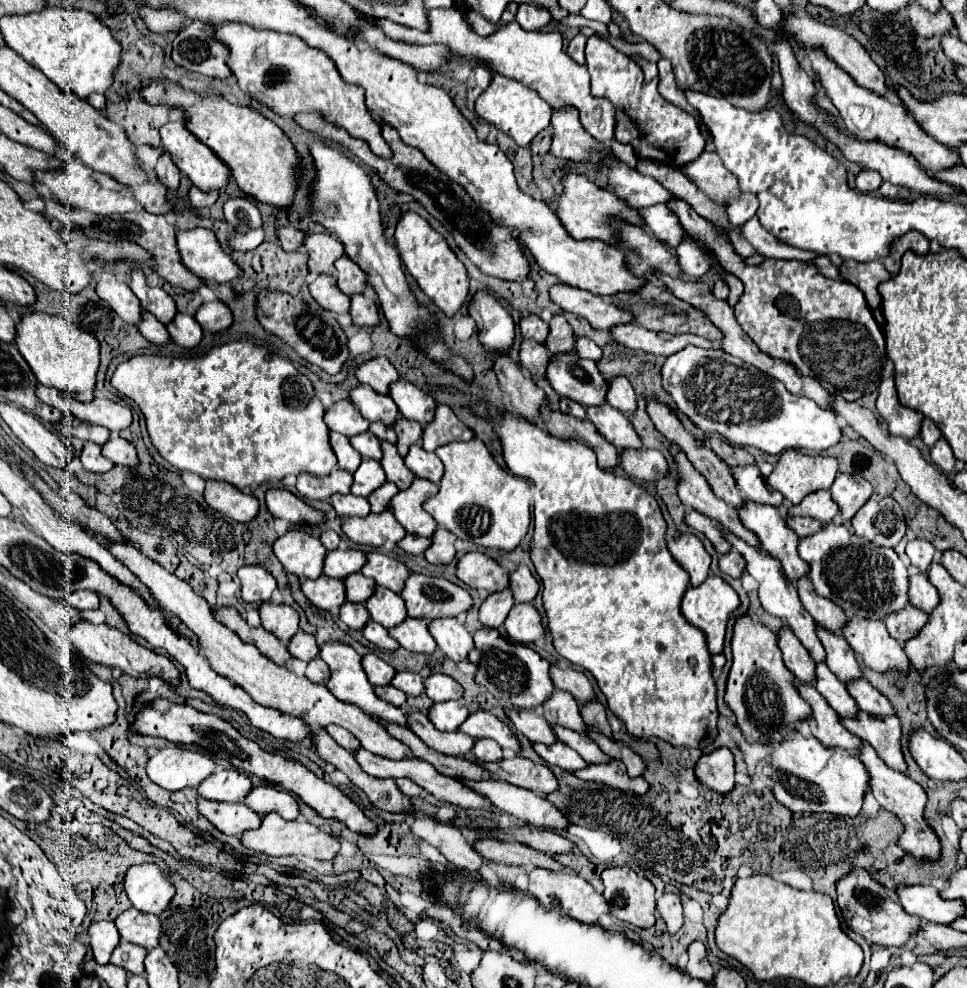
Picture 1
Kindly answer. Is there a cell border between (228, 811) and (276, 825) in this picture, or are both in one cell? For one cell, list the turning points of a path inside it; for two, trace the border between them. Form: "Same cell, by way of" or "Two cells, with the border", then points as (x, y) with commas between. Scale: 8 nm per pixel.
Two cells, with the border (239, 837), (241, 836), (241, 833), (245, 832), (246, 830), (253, 830), (259, 828), (261, 824), (261, 815)

